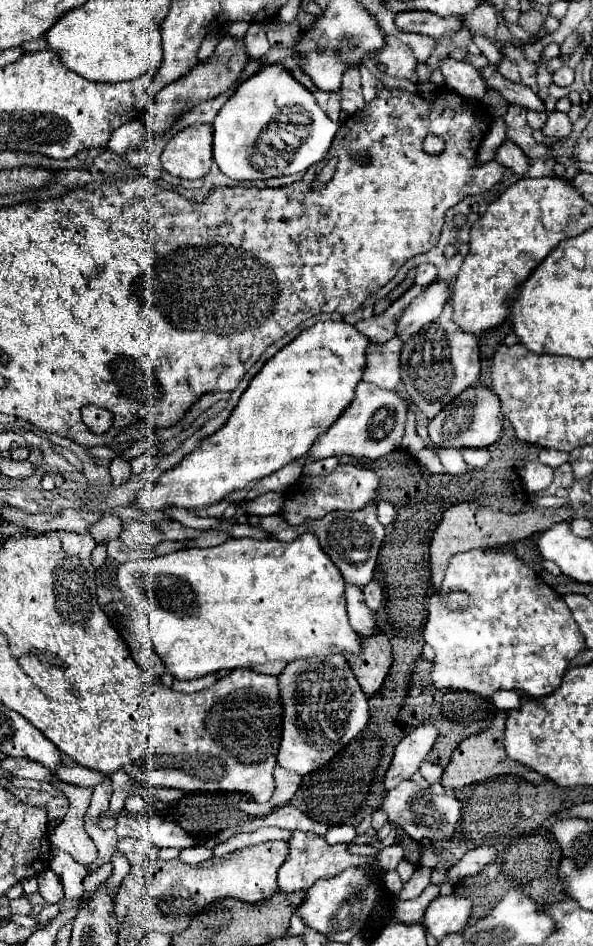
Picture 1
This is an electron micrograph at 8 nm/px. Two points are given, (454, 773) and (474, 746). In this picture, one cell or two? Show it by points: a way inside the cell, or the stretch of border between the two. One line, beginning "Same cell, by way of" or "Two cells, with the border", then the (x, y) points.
Same cell, by way of (464, 760)

